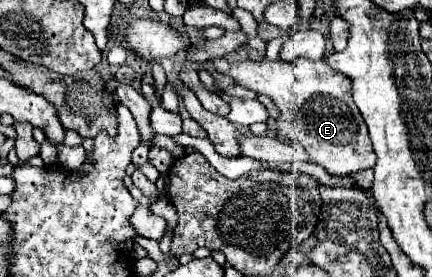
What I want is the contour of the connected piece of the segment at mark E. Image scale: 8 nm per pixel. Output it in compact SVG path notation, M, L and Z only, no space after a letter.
M225 55L213 57L211 63L223 75L235 79L237 85L269 97L277 109L277 133L289 141L297 141L309 159L333 175L351 175L375 165L375 153L367 135L367 125L351 97L351 79L333 71L323 59L295 59L293 63L269 61L253 55L247 61L233 63Z

